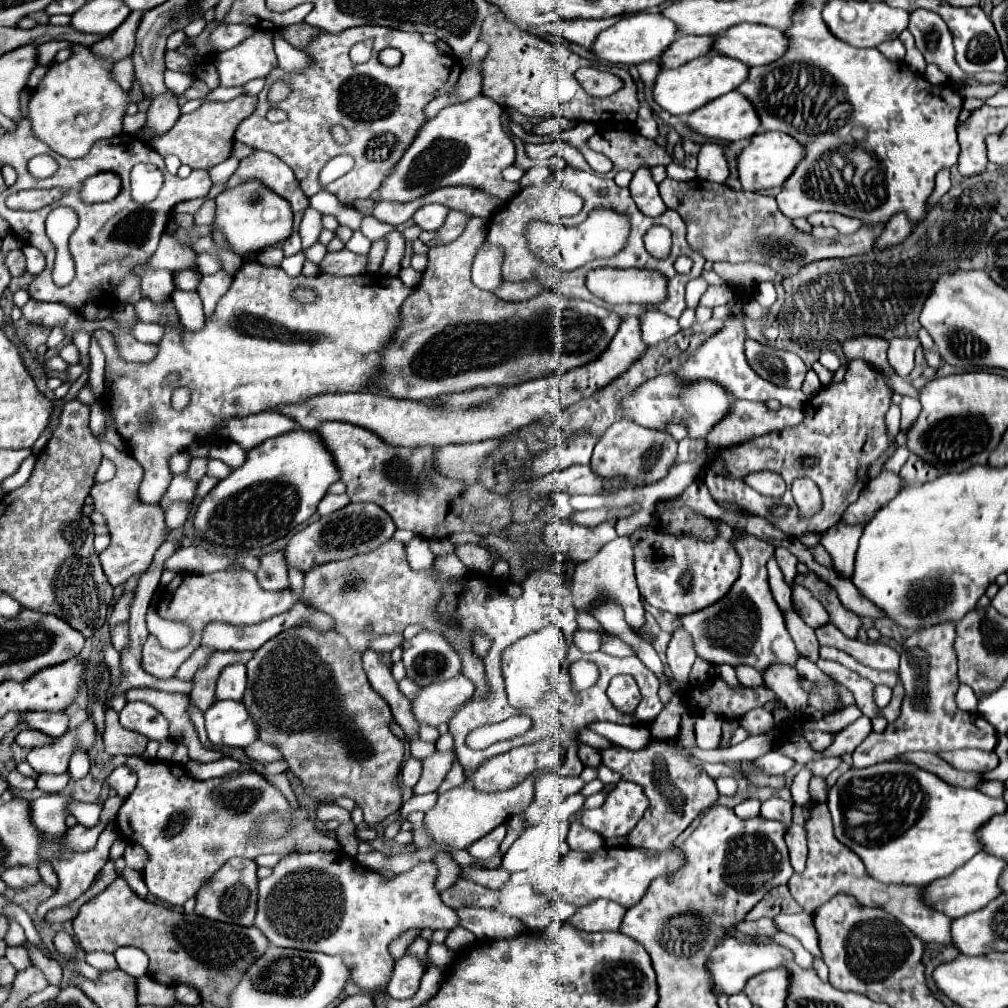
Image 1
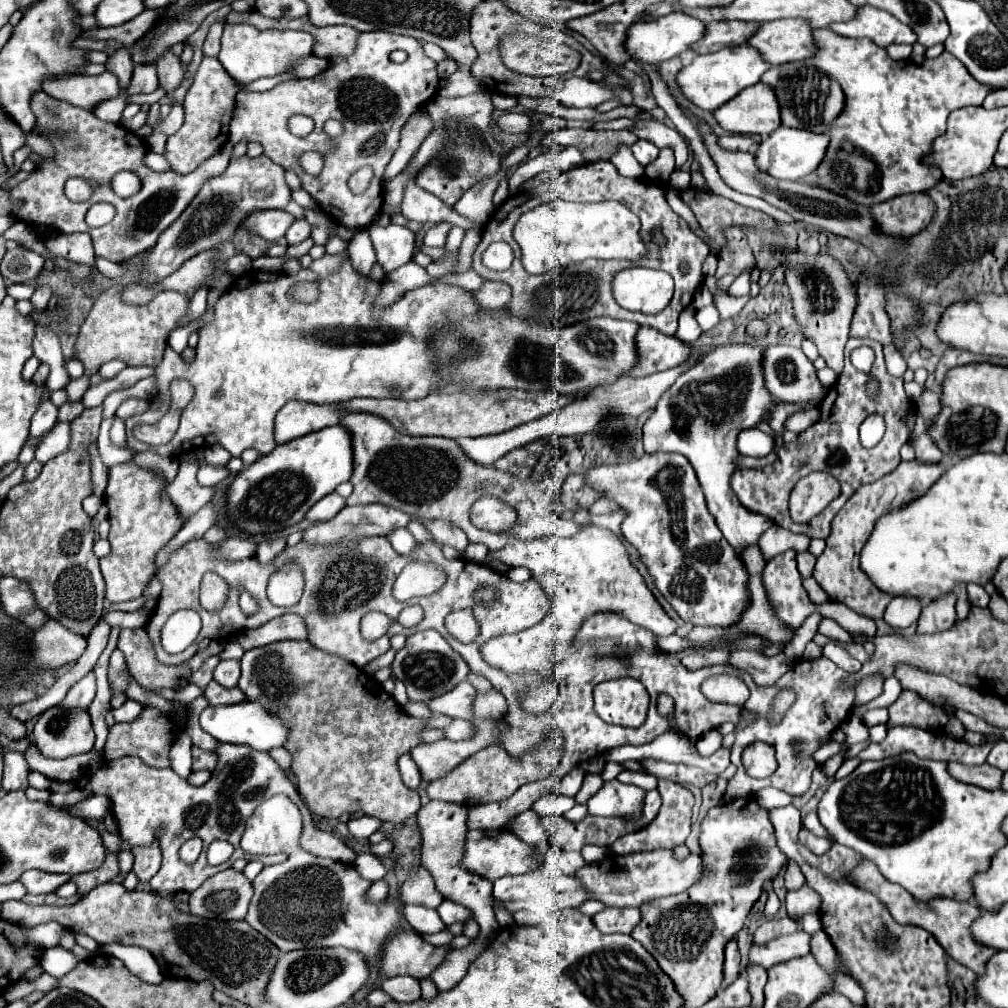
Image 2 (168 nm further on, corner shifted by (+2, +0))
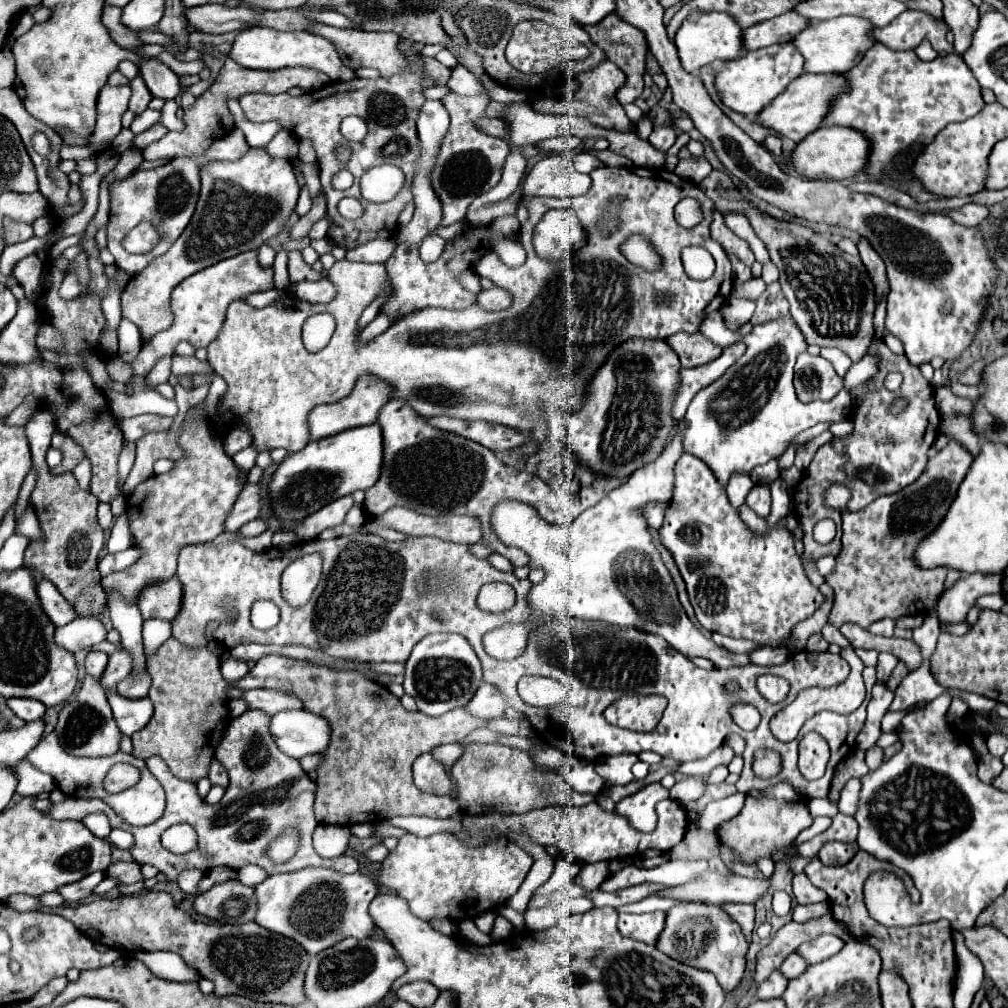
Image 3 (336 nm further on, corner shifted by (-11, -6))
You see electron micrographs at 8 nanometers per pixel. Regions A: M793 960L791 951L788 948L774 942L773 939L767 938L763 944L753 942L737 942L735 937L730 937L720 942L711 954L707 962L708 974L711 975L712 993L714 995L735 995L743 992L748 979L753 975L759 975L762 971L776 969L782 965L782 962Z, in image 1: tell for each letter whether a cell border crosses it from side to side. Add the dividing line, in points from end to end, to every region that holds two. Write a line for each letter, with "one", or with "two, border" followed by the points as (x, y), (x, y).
A: one

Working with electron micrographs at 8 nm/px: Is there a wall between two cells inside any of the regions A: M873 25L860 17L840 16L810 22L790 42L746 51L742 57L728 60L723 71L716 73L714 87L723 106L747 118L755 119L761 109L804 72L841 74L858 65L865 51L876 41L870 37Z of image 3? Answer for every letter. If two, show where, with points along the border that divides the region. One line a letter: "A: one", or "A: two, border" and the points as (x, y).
A: two, border (790, 42), (803, 59), (802, 67), (804, 71)

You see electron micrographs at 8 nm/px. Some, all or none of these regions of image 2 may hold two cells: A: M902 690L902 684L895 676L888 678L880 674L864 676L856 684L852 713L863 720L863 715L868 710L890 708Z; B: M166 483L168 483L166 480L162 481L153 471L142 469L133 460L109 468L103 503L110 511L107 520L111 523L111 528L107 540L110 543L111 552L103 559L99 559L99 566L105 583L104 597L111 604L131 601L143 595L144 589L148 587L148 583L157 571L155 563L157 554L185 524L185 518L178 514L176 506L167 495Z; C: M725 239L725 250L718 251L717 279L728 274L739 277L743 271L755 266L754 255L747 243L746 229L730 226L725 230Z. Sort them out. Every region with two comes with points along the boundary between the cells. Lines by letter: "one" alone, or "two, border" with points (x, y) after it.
A: two, border (885, 678), (881, 693), (860, 704), (852, 711)
B: one
C: one

